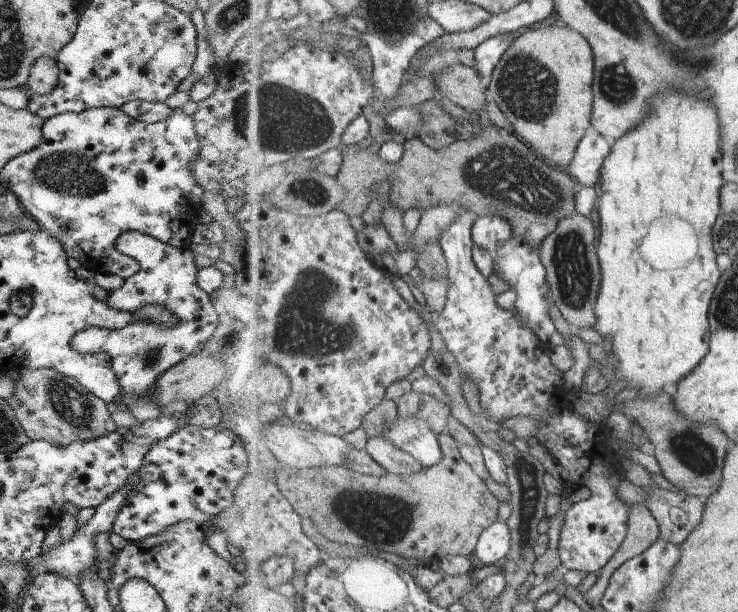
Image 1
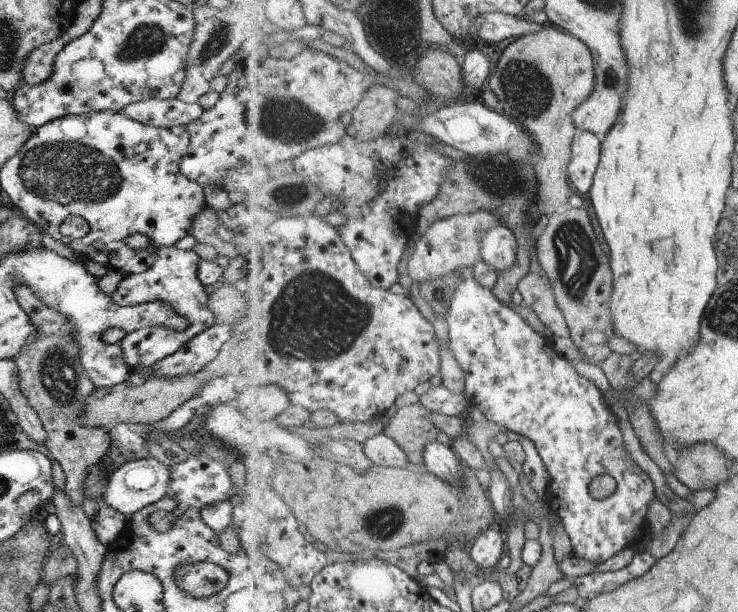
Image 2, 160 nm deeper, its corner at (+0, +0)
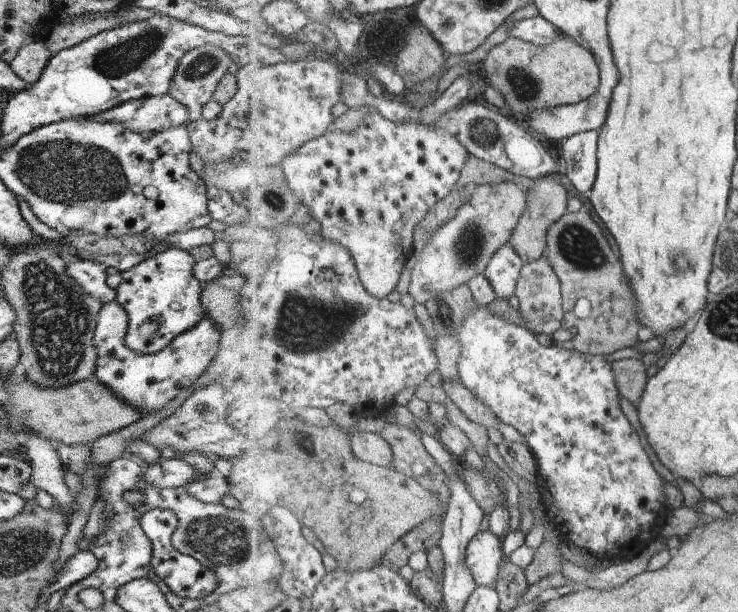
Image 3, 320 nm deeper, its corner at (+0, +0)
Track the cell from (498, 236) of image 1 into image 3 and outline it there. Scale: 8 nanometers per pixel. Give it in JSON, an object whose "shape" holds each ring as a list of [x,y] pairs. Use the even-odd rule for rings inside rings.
{"shape":[[[509,242],[489,261],[484,272],[495,289],[497,298],[507,299],[516,294],[516,288],[525,262]]]}

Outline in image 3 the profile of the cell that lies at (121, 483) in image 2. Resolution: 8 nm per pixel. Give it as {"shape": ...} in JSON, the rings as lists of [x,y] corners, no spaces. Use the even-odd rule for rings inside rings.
{"shape":[[[179,457],[141,467],[142,479],[153,486],[163,488],[190,487],[196,478],[196,470],[184,458]]]}

